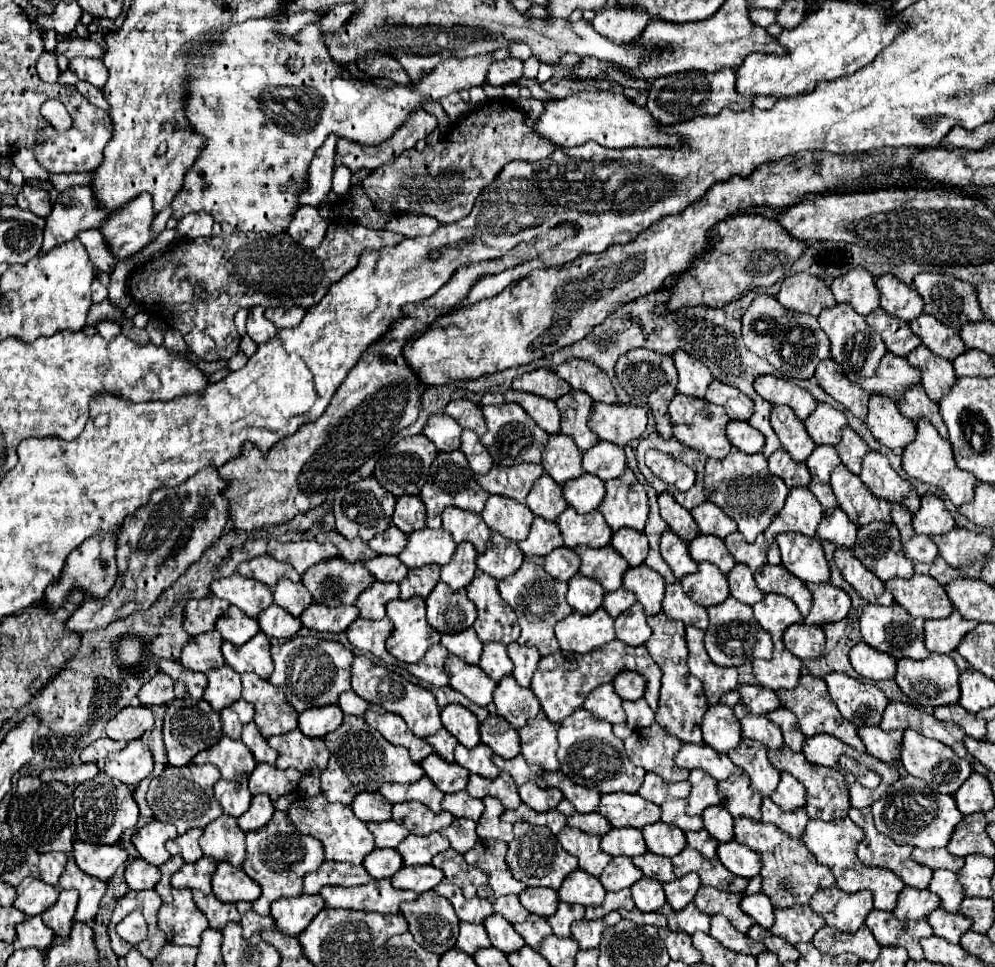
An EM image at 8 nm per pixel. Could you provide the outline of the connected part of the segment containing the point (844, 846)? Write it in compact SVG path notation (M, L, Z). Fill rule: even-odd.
M843 818L843 820L833 820L833 822L823 822L823 820L809 820L805 834L803 834L803 842L807 844L807 848L815 854L817 862L821 862L823 866L829 866L829 870L835 874L835 882L841 890L845 892L859 892L859 890L871 890L873 898L875 898L875 908L877 910L887 910L891 912L897 904L897 896L903 890L903 882L897 874L893 874L891 870L881 870L881 868L867 868L859 862L857 858L857 844L861 842L861 838L865 838L865 832L851 820L851 818Z

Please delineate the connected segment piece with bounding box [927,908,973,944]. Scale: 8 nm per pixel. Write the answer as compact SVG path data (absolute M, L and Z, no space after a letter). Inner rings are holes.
M937 908L927 916L929 924L935 930L935 936L941 936L953 944L959 944L959 938L971 928L971 920L963 914L949 914L945 908Z

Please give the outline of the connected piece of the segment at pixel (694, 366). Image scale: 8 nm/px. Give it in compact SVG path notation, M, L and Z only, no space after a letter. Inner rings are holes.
M677 350L673 354L673 360L675 360L675 368L679 372L679 384L677 384L677 390L681 394L687 394L687 396L697 396L697 398L703 398L705 396L705 390L707 386L711 384L713 376L711 372L707 370L707 366L701 368L701 362L693 356L689 356L685 350Z

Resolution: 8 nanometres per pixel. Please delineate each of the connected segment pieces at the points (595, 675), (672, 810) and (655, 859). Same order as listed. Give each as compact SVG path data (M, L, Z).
M611 640L609 644L605 644L605 646L601 646L601 648L593 650L593 652L587 652L587 654L573 654L573 652L557 650L555 654L543 656L541 662L539 662L539 668L537 668L535 676L533 676L531 690L537 694L539 704L541 704L543 712L547 714L547 718L551 722L563 722L569 714L573 714L577 708L583 706L589 692L593 692L597 686L601 686L605 682L613 682L615 676L619 672L625 672L625 670L635 670L635 672L645 676L647 690L653 692L653 696L647 696L647 704L655 712L657 706L659 706L661 668L649 656L645 646L631 648L631 646L623 644L621 640Z
M667 798L667 800L661 804L661 808L663 808L661 822L665 822L665 824L675 824L675 826L679 826L683 832L701 830L701 828L703 828L701 816L689 816L689 814L687 814L687 800Z
M645 852L645 854L641 854L641 856L635 856L635 858L633 858L633 864L639 866L645 876L651 876L651 878L655 878L655 880L671 882L671 880L675 878L673 866L671 866L671 858L661 858L659 854Z

